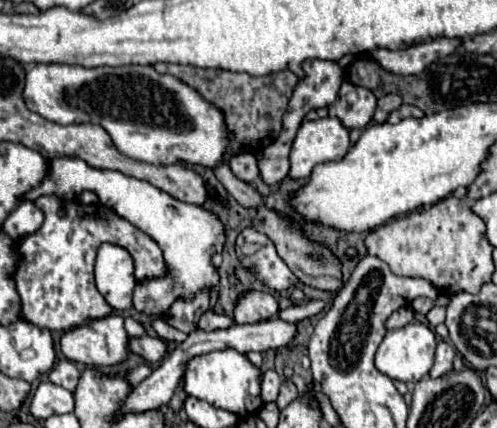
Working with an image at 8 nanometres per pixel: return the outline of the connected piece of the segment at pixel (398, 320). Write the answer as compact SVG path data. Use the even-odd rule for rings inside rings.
M401 307L397 309L389 319L387 319L387 329L399 329L399 327L405 327L413 321L413 309L411 307Z

